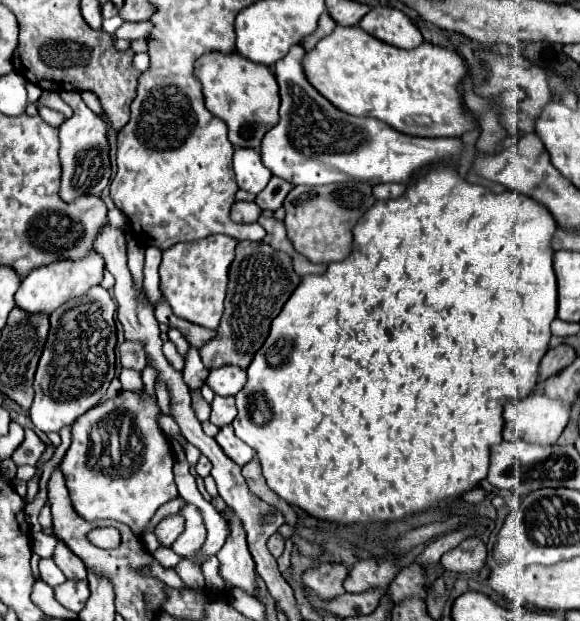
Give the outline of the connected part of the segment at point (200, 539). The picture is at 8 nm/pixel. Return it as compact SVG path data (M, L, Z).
M185 504L179 514L185 518L185 530L183 534L173 542L173 550L181 556L181 558L193 558L199 548L203 546L205 542L205 536L207 536L207 530L205 530L205 522L203 522L203 516L199 514L199 510L193 506L193 504Z

